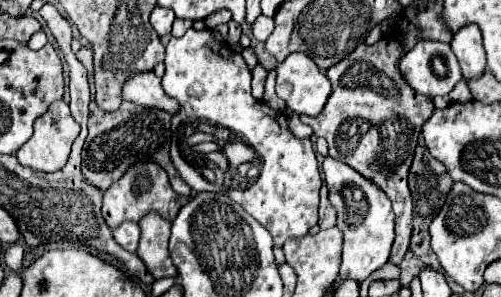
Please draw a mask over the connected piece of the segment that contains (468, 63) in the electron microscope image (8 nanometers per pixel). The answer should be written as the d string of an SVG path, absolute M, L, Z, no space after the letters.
M477 24L461 26L451 40L451 50L455 52L463 78L477 78L485 70L485 50L481 44L481 30Z

